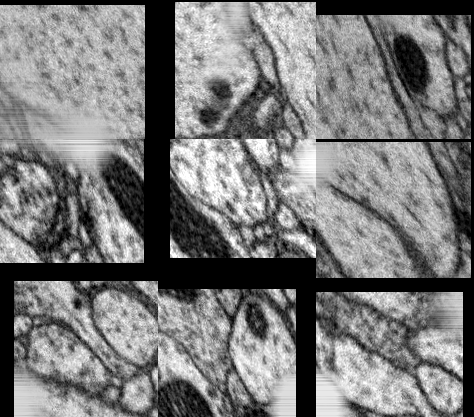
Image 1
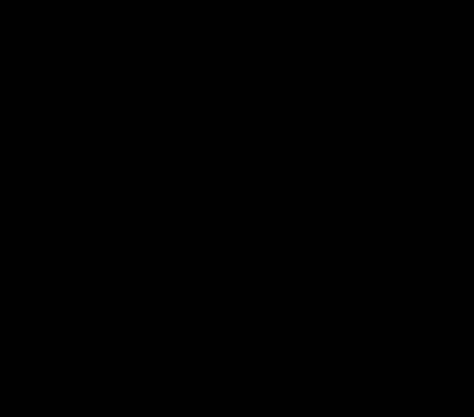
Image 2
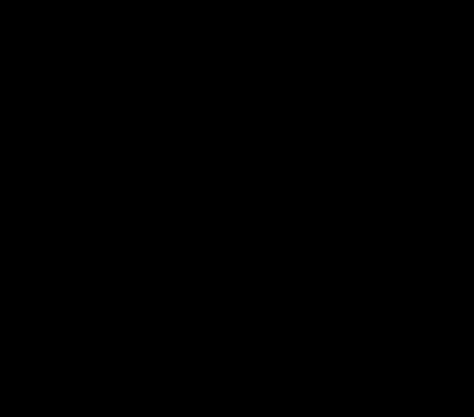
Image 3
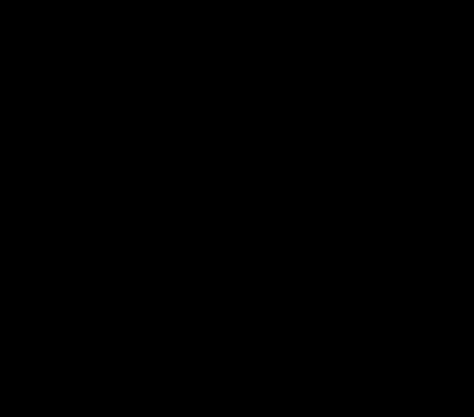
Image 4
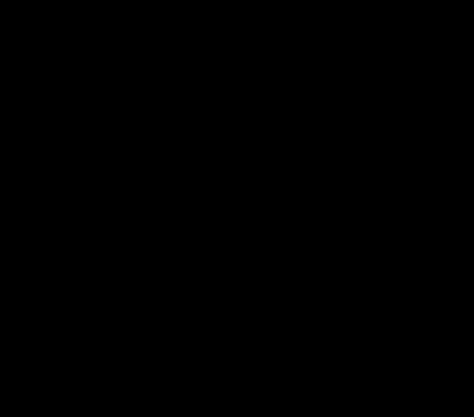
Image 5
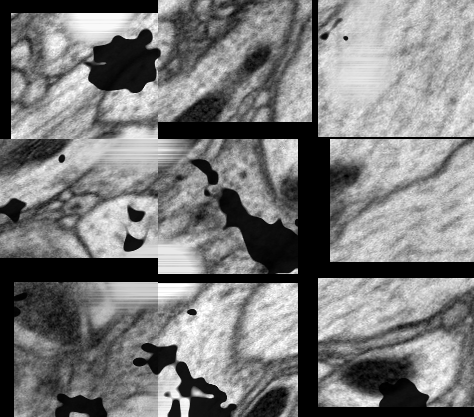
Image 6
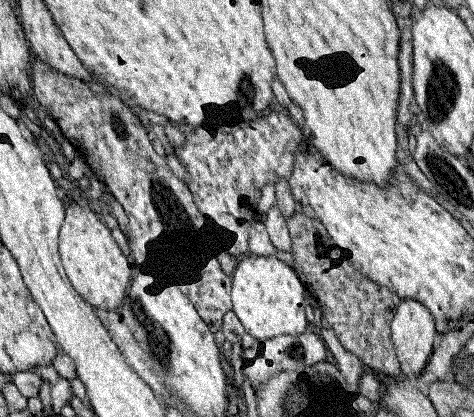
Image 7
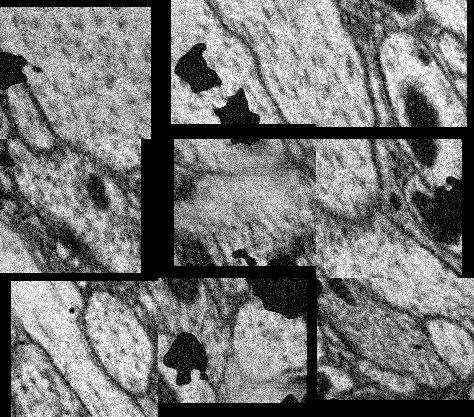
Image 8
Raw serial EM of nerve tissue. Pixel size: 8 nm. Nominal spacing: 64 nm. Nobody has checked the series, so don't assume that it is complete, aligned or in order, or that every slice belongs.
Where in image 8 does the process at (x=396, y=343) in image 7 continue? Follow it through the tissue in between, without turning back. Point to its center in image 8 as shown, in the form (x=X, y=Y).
(x=457, y=346)

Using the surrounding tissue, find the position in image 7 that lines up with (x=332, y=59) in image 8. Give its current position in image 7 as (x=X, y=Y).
(x=366, y=26)

